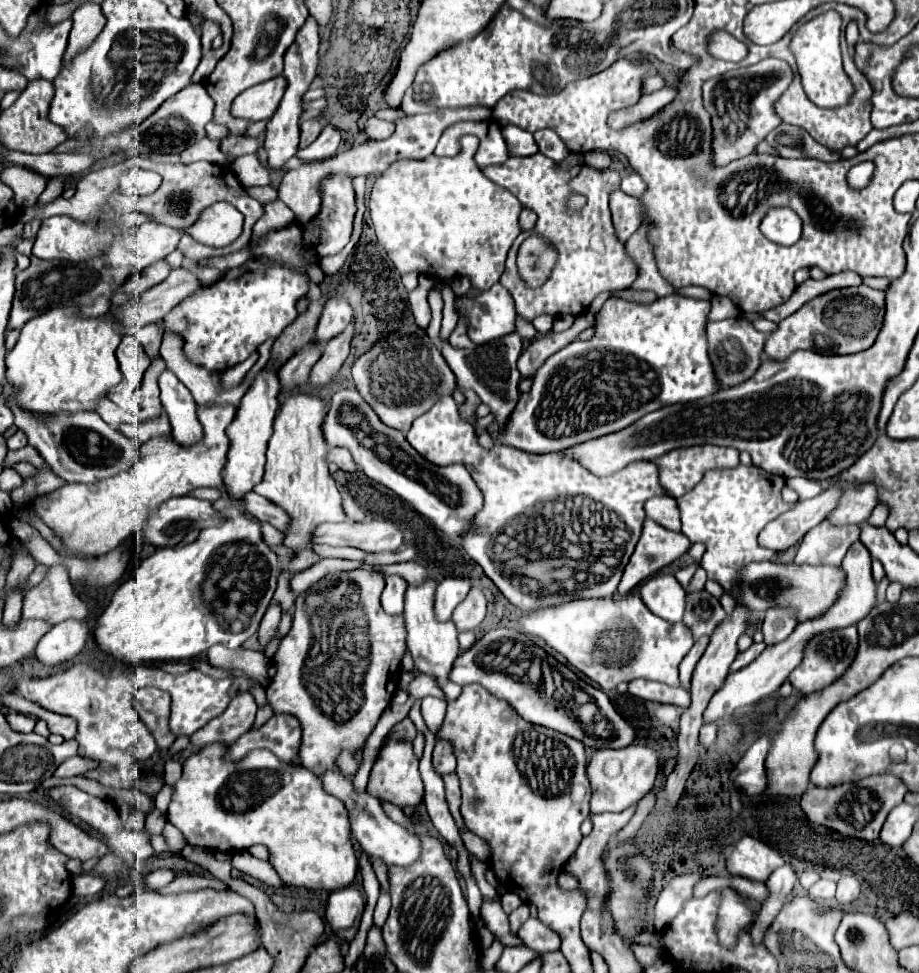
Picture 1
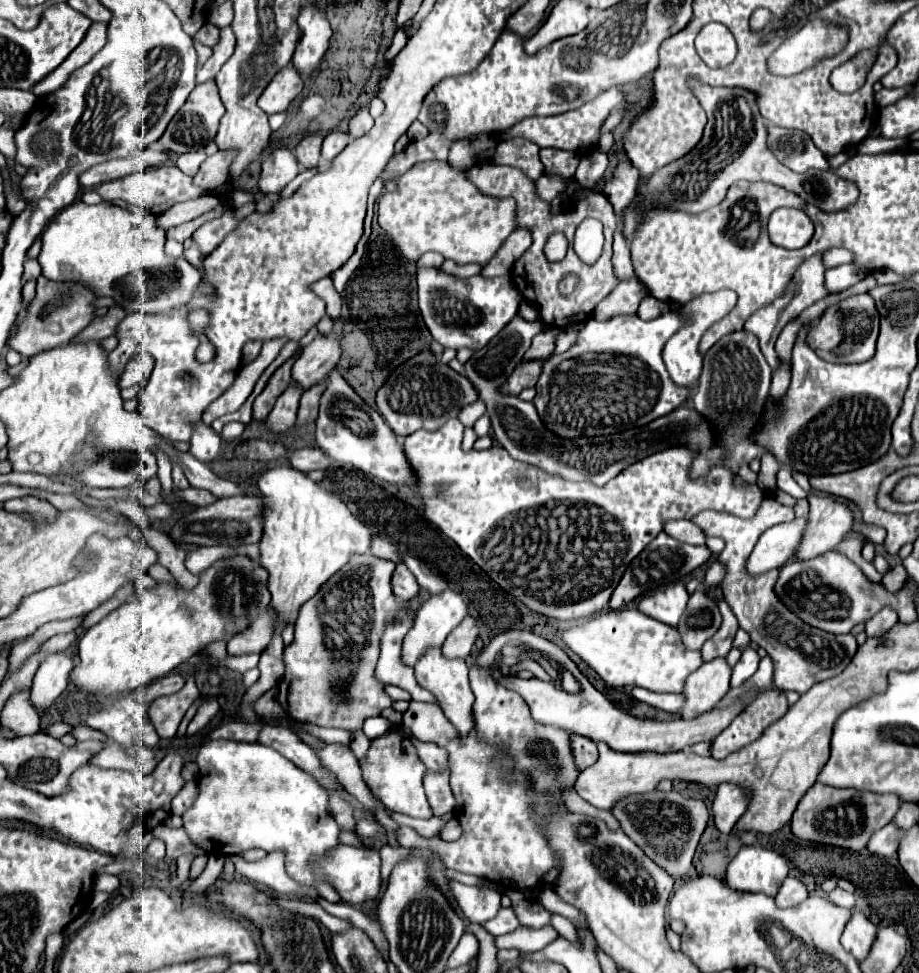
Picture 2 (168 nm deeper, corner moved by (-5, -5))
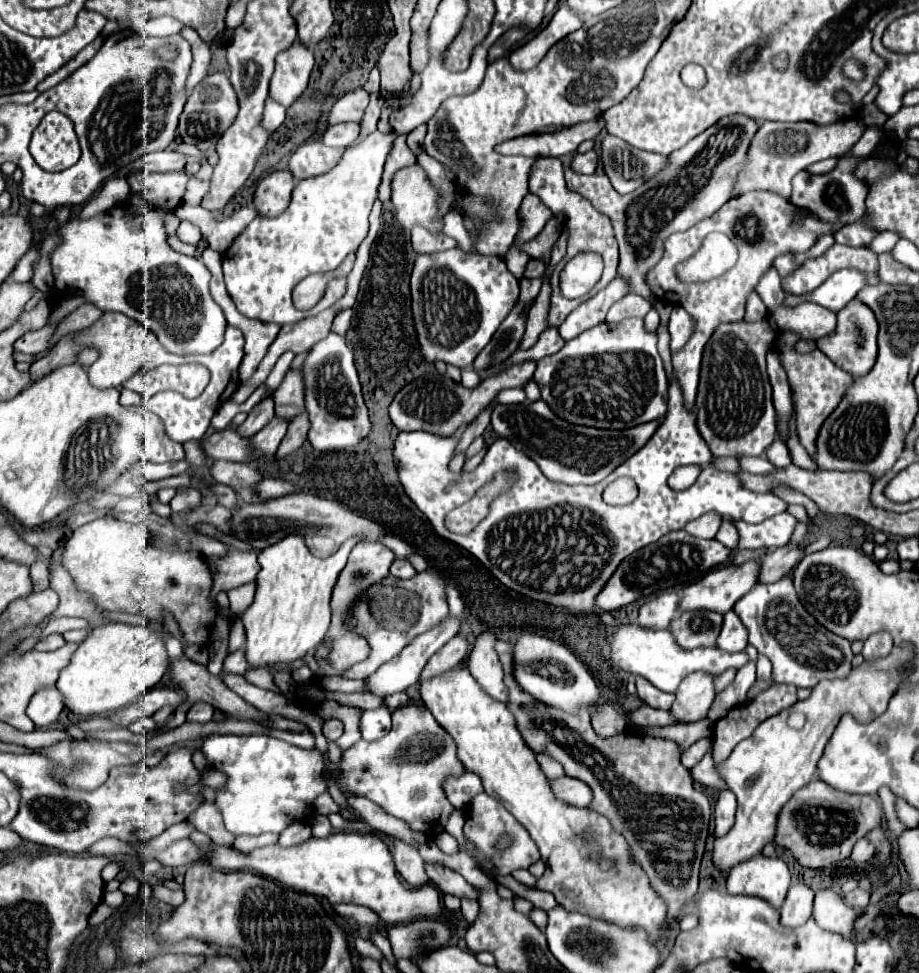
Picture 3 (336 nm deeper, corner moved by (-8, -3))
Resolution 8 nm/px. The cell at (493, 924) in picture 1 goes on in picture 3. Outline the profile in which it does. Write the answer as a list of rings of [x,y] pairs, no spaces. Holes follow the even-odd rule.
[[[426,865],[426,875],[430,881],[444,893],[444,895],[454,895],[458,899],[470,899],[478,901],[480,899],[480,889],[472,887],[468,881],[464,881],[456,871],[448,871],[446,867],[436,867],[436,865]]]

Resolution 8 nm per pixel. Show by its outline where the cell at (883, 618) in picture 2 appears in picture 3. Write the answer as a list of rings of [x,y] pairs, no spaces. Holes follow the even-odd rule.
[[[878,631],[878,633],[870,635],[870,637],[864,641],[862,655],[864,655],[864,659],[874,659],[874,657],[886,655],[892,647],[894,647],[894,643],[892,643],[890,633],[886,633],[886,631]]]

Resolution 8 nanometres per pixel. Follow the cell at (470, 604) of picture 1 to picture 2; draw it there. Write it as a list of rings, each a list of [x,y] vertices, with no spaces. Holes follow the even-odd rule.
[[[465,617],[461,621],[461,625],[457,625],[449,637],[445,639],[441,651],[445,657],[451,657],[451,659],[465,659],[471,649],[473,649],[473,643],[477,639],[477,619],[475,617]]]

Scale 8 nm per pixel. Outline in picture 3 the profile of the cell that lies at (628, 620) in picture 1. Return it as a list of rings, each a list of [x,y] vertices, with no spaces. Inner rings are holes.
[[[632,623],[616,625],[612,631],[612,639],[608,639],[608,647],[612,653],[612,663],[616,667],[620,667],[626,673],[648,679],[654,687],[658,687],[660,691],[666,691],[666,693],[674,693],[676,687],[680,685],[680,681],[684,679],[684,675],[688,675],[692,671],[708,671],[712,675],[720,675],[726,669],[730,669],[730,667],[738,669],[748,661],[748,655],[744,651],[742,653],[724,653],[718,647],[686,651],[676,643],[676,639],[670,631],[646,629],[646,627],[632,625]]]

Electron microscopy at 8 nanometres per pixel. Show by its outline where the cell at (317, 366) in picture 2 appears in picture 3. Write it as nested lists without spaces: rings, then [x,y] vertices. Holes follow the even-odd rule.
[[[290,369],[286,373],[280,387],[274,391],[274,403],[276,403],[276,415],[284,415],[284,419],[288,421],[304,411],[304,371],[302,369]]]

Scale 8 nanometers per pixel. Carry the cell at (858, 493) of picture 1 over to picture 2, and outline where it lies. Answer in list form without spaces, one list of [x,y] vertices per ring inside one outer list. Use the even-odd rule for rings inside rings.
[[[791,471],[793,473],[793,479],[809,493],[807,499],[809,499],[809,525],[805,527],[805,537],[801,537],[801,545],[797,547],[797,553],[793,555],[793,559],[797,561],[803,561],[803,559],[813,559],[825,551],[831,551],[835,549],[851,531],[851,525],[853,525],[853,513],[839,501],[835,501],[833,497],[829,495],[821,495],[821,493],[813,493],[811,487],[809,487],[809,481],[807,481],[807,475],[805,473],[797,473],[797,471]]]

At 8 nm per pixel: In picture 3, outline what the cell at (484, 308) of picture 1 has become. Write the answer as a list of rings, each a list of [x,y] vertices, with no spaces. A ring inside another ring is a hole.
[[[460,249],[418,255],[412,273],[412,311],[424,359],[452,363],[460,369],[470,367],[476,355],[482,351],[482,347],[488,345],[500,323],[512,311],[516,299],[518,299],[518,279],[508,271],[502,257],[488,257],[476,251],[464,253]]]

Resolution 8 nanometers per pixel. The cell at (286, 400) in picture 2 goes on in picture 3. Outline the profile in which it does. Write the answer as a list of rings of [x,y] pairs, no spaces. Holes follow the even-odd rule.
[[[274,417],[264,429],[260,429],[252,437],[252,445],[256,447],[256,451],[264,451],[264,455],[274,455],[286,431],[288,431],[288,421],[282,417]]]

